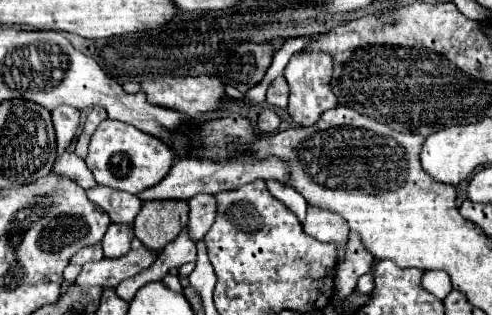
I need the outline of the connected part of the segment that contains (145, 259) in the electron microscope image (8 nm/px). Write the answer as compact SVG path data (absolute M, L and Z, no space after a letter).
M141 247L139 251L129 251L127 255L119 259L101 259L95 263L87 263L77 279L73 281L79 287L91 287L99 285L103 289L111 287L115 289L121 281L137 275L145 267L149 267L157 259L157 253L151 249Z

